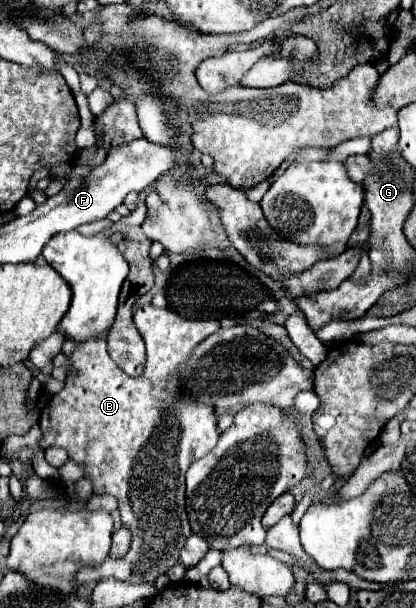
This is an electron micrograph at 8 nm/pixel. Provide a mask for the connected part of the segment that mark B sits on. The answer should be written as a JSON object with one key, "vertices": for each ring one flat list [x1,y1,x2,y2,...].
{"vertices":[[151,303,137,307,133,321,147,345,147,367,143,375,129,377,117,367,117,363,109,357,105,333,89,337,87,341,77,343,75,351,67,357,69,369,65,387,41,409,39,427,43,435,39,449,45,451,53,445,67,449,71,459,85,467,85,475,93,481,93,493,109,493,117,497,121,521,133,533,133,543,125,557,107,557,99,567,81,567,73,577,77,585,101,581,105,577,121,579,127,583,155,583,161,573,167,573,167,569,179,561,181,543,185,541,185,535,191,533,185,513,185,471,195,459,207,455,219,439,213,407,181,393,177,383,179,367,189,361,193,349,203,339,221,329,219,321,185,319,169,307,155,307]]}

